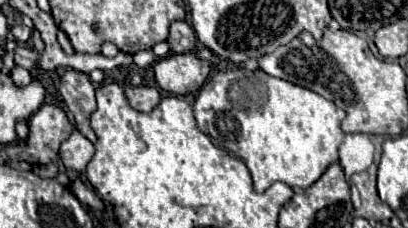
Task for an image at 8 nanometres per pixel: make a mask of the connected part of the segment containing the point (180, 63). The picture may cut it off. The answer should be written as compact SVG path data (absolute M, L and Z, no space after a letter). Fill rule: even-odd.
M195 53L169 55L157 61L153 71L157 85L175 95L195 95L211 73L209 63Z

